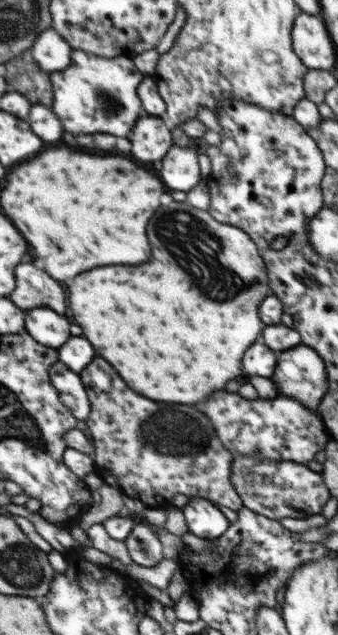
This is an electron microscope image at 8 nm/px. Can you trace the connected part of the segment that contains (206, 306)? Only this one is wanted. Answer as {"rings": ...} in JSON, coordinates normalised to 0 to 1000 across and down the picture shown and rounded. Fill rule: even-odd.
{"rings":[[[547,320],[482,323],[447,342],[447,357],[435,357],[453,392],[441,414],[287,420],[281,427],[257,427],[257,433],[234,433],[234,439],[204,446],[204,483],[251,534],[269,534],[269,540],[293,546],[293,559],[352,578],[352,591],[364,591],[399,616],[423,616],[423,622],[459,631],[565,638],[713,591],[719,556],[760,537],[760,524],[775,524],[787,513],[766,502],[760,487],[802,463],[802,455],[766,391],[728,364],[651,351],[612,331],[541,323]]]}

